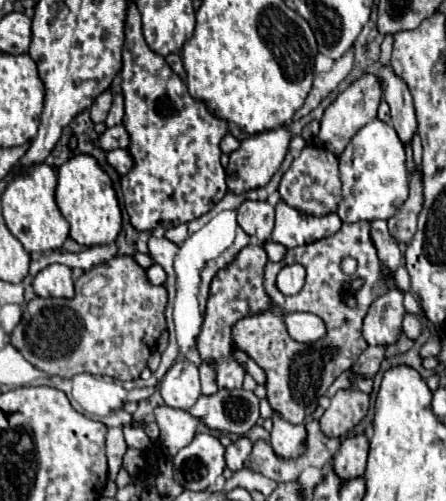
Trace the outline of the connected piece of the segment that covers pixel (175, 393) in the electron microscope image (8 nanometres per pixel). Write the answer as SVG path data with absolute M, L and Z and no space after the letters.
M188 360L174 364L160 382L160 394L166 406L190 410L200 396L198 368Z

